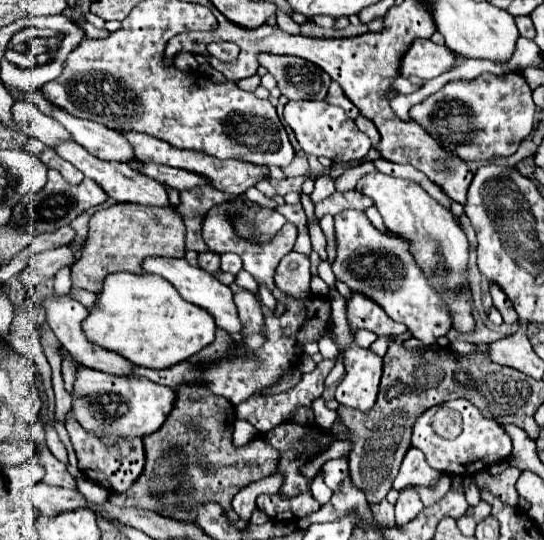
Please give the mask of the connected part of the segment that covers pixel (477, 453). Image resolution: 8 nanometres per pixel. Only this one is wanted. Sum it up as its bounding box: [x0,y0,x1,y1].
[412,400,512,476]

